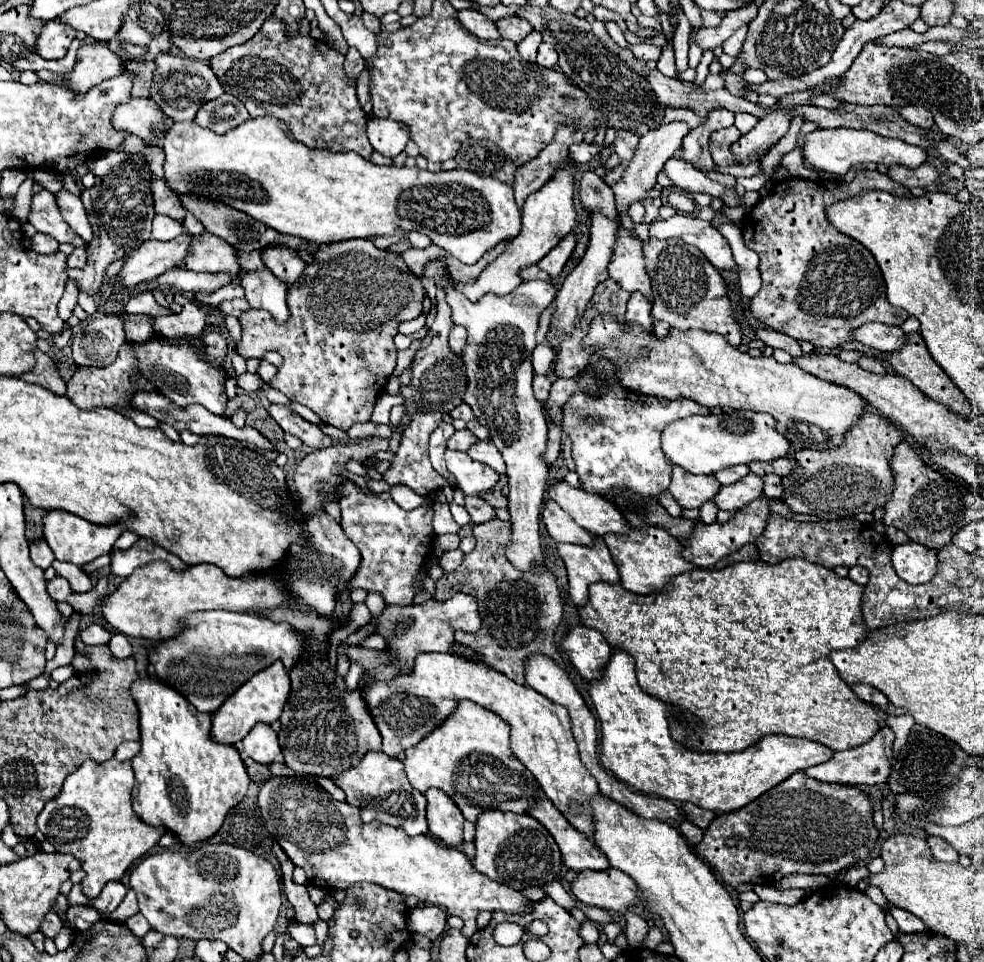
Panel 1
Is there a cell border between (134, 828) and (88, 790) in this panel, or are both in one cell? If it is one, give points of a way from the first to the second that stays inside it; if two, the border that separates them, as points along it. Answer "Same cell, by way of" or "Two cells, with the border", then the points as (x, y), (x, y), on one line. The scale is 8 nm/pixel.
Same cell, by way of (104, 821), (92, 812)

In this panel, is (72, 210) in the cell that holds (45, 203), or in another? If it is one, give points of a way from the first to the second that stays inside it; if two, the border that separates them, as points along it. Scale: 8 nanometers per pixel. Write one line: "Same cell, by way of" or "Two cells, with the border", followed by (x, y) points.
Two cells, with the border (56, 194), (57, 205), (61, 210), (62, 218), (74, 231), (74, 234), (77, 234), (78, 238), (83, 239), (88, 244)

